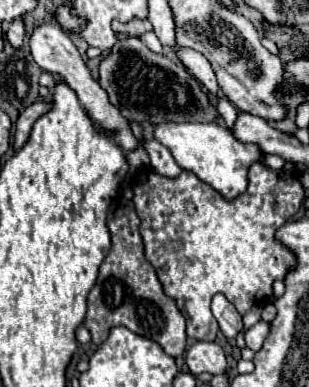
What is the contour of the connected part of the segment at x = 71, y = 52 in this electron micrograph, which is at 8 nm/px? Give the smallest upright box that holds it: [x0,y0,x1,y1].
[31,25,137,151]

